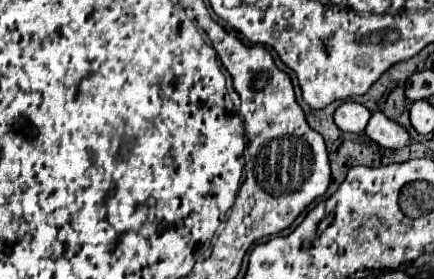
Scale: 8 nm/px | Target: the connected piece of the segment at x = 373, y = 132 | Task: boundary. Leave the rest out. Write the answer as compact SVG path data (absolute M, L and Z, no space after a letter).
M374 113L364 131L372 141L388 149L402 149L412 143L410 133L400 123L388 119L384 113Z

